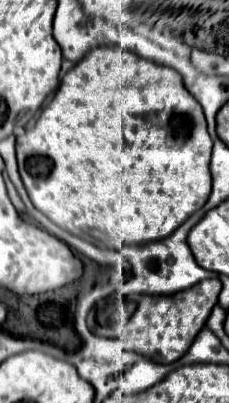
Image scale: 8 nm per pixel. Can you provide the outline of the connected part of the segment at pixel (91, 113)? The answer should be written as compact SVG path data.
M105 45L105 47L91 49L71 71L67 71L53 101L43 109L43 113L33 123L33 127L29 127L23 137L17 137L17 161L19 161L19 173L21 173L21 179L29 193L29 199L55 225L67 229L69 233L73 233L81 239L93 241L95 245L103 247L105 243L101 243L93 237L93 231L97 229L109 237L109 243L115 249L121 249L123 245L139 245L139 243L159 241L159 239L171 235L191 213L199 211L205 205L205 201L211 193L211 173L209 173L211 147L213 147L213 141L207 133L207 121L205 121L203 109L195 101L195 97L185 89L183 77L175 69L153 63L149 59L143 59L127 49L121 49L119 45Z

